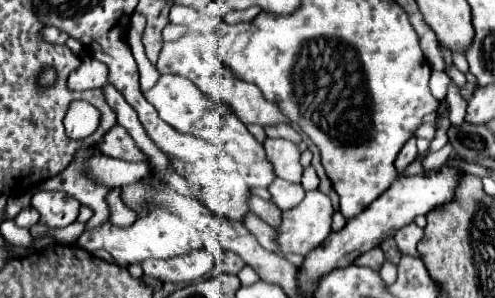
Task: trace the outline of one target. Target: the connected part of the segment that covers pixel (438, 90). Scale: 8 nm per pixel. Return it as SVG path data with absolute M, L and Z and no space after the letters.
M432 72L430 76L430 90L438 100L446 98L446 88L448 88L448 76L444 72Z

